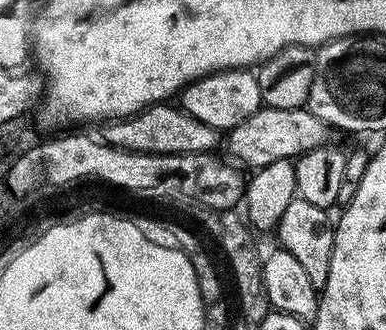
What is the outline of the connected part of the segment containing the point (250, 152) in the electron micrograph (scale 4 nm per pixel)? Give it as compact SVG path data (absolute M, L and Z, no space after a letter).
M263 105L258 111L251 113L247 121L239 121L239 125L229 128L223 147L229 150L228 158L236 161L242 168L256 169L269 167L271 161L296 160L297 156L305 155L311 149L326 146L330 142L329 135L331 128L319 121L319 117L315 117L308 106L275 109Z

